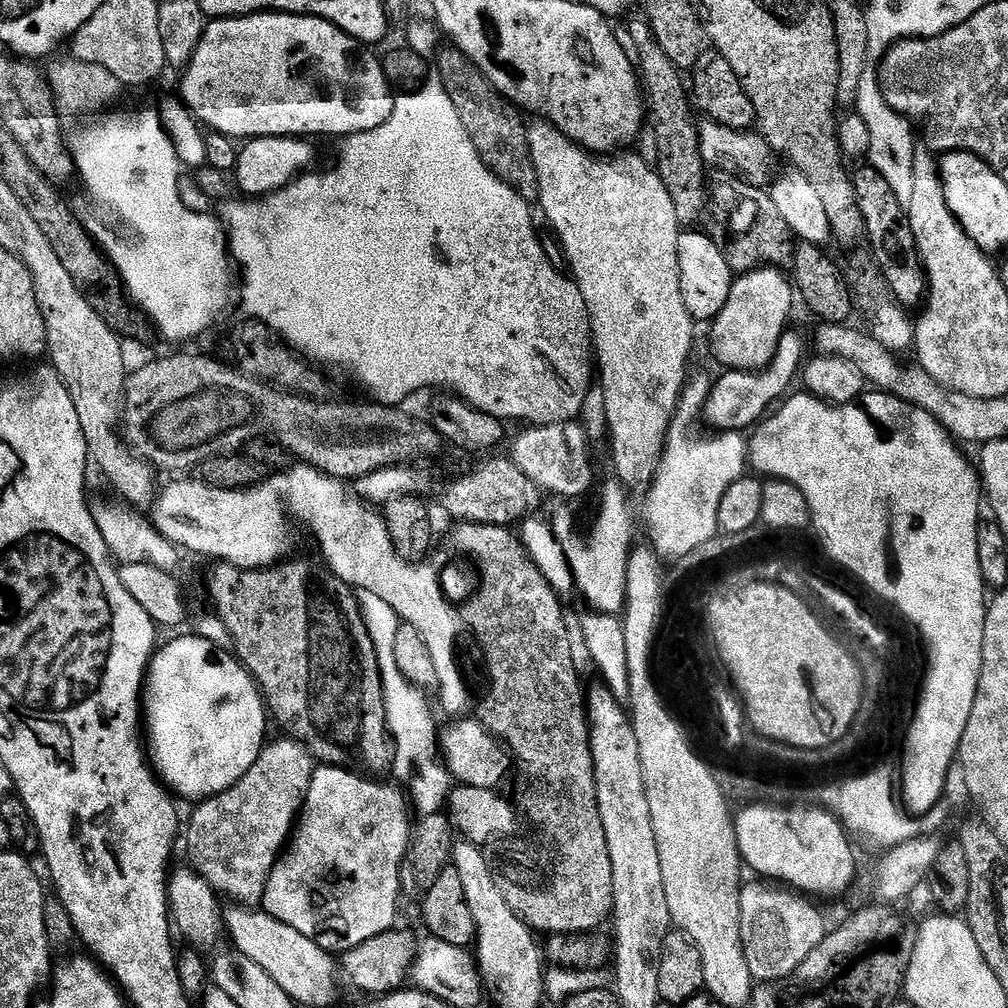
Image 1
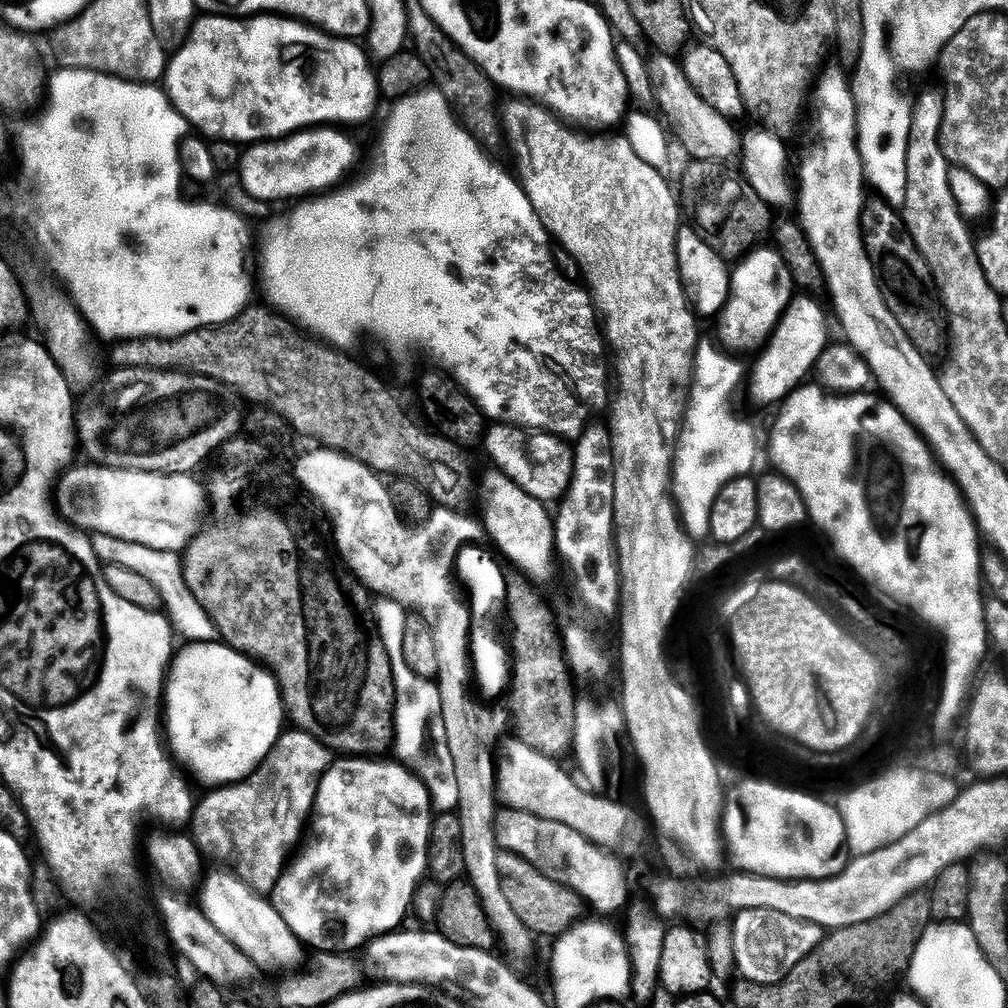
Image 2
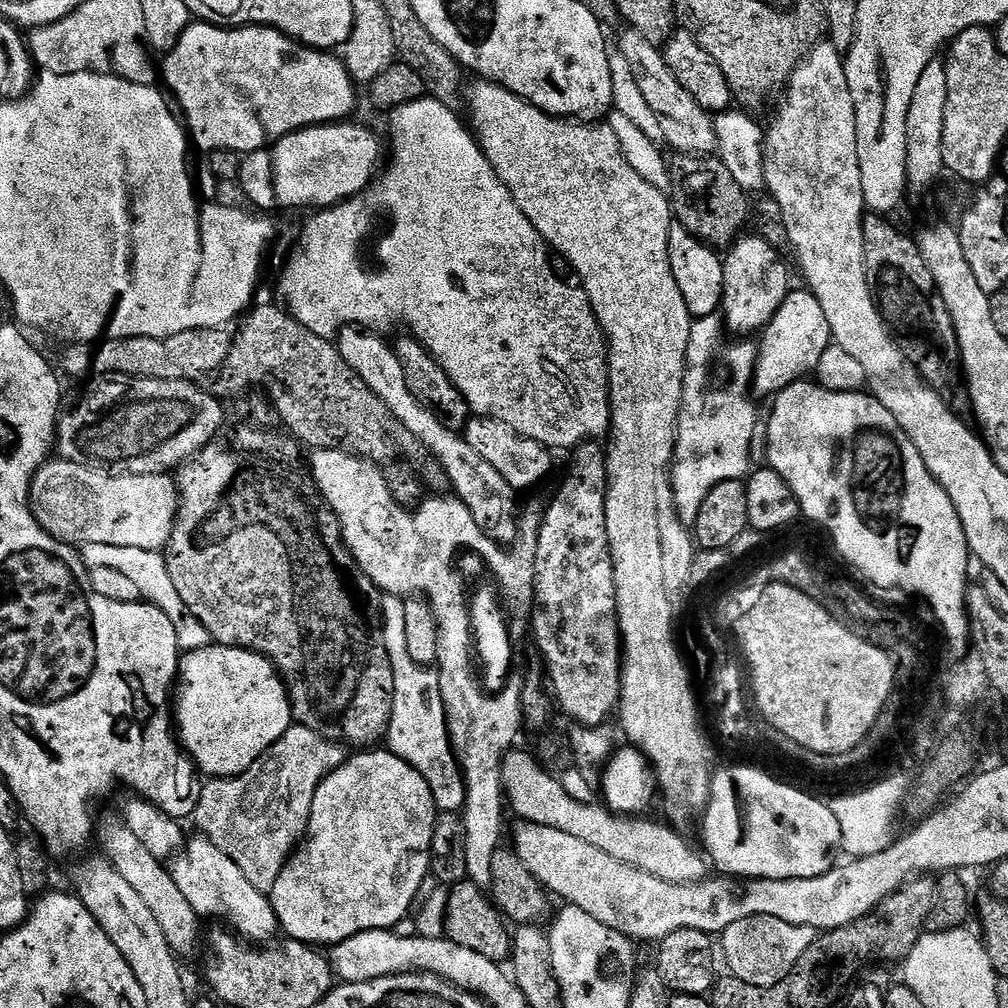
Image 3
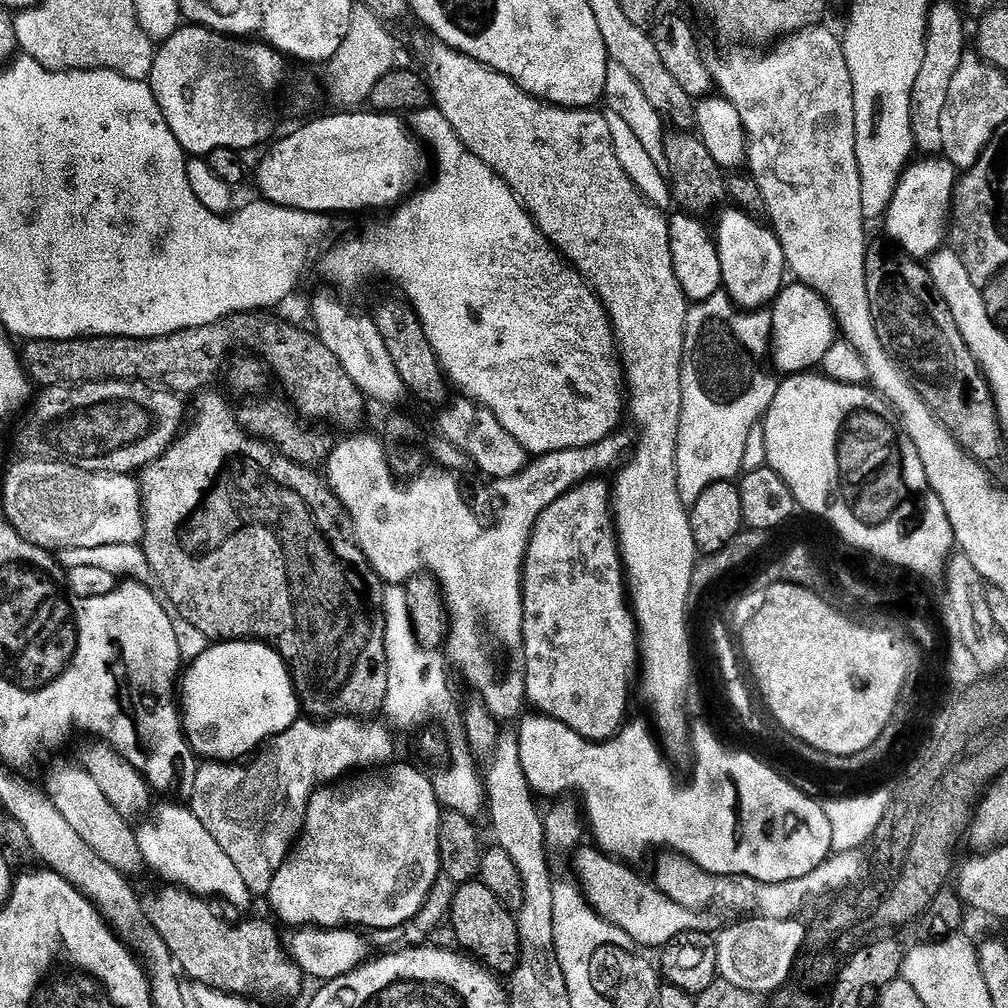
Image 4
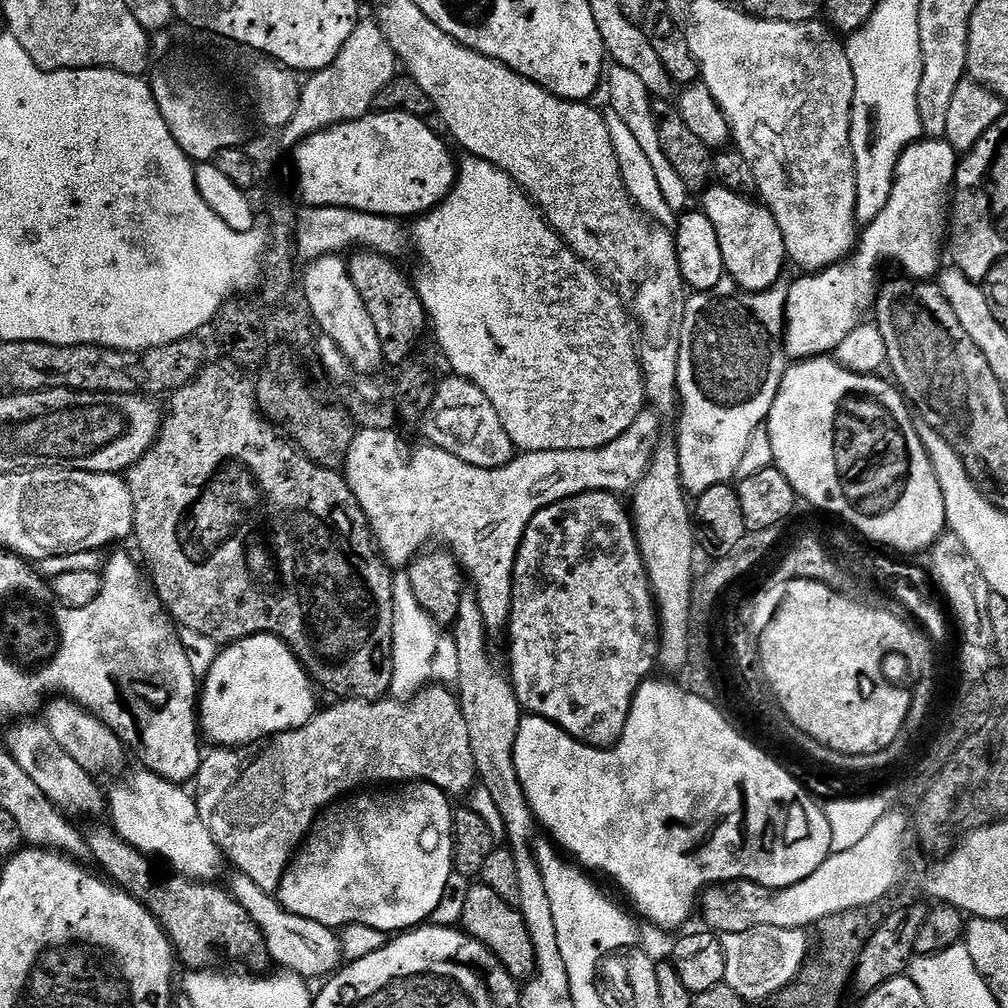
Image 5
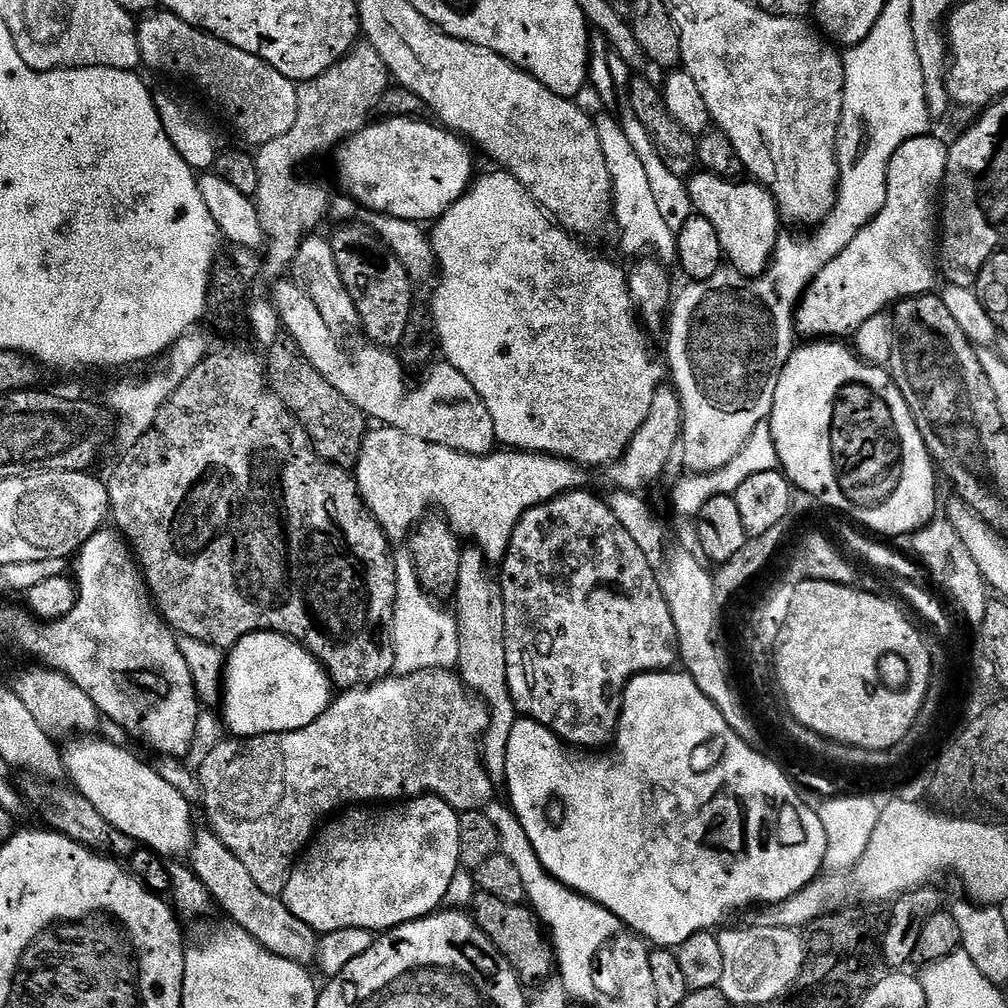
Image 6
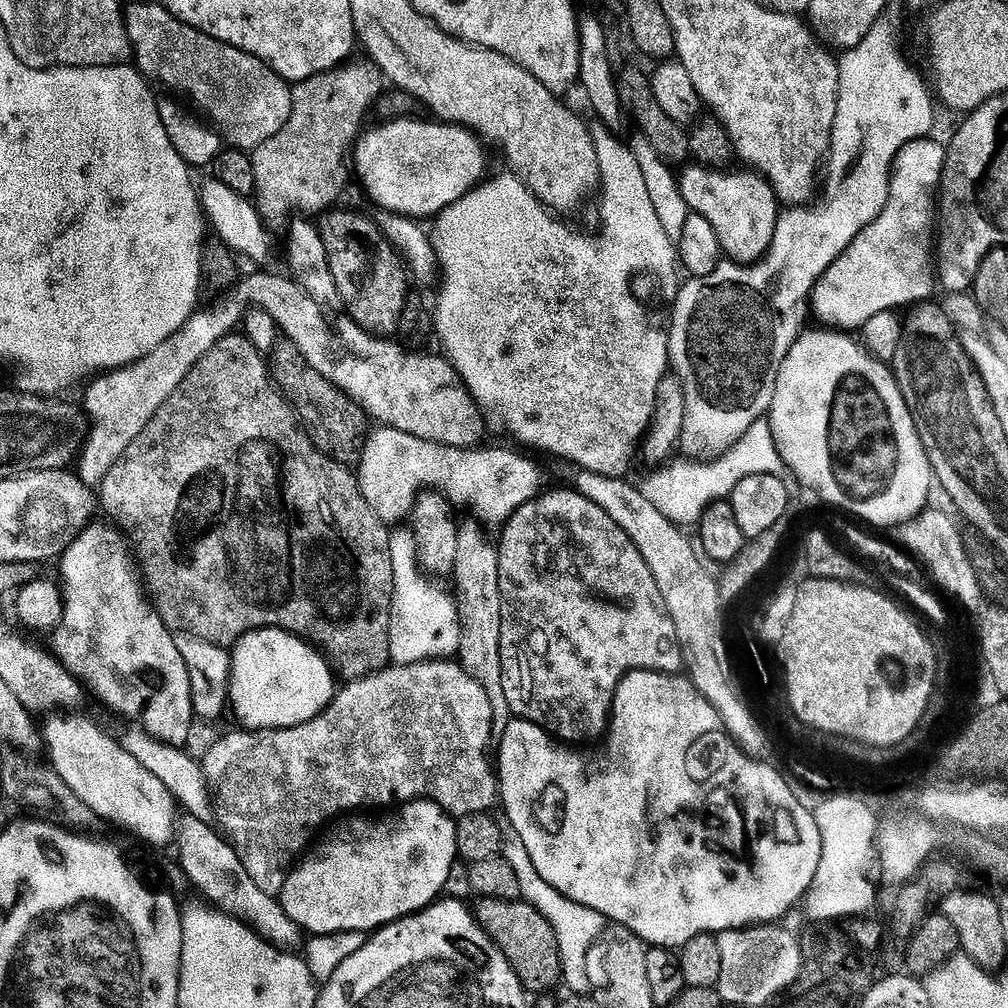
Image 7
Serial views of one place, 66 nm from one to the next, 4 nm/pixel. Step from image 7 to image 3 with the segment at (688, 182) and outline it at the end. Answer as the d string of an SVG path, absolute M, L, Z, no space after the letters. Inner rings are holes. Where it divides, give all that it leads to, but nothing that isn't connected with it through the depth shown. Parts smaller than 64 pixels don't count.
M761 235L747 236L737 239L724 260L722 316L726 321L727 331L732 334L759 333L767 328L790 291L784 256Z

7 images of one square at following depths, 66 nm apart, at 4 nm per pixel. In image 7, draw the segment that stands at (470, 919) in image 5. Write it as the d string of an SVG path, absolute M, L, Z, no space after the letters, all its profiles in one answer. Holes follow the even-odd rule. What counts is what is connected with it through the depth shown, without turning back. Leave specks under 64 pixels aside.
M521 898L519 900L486 900L481 899L480 905L475 905L474 915L480 921L480 927L487 932L488 937L492 939L502 950L502 954L510 962L510 966L516 972L517 978L523 984L525 992L535 994L552 994L559 984L565 979L564 968L562 964L562 954L554 926L548 919L542 915L533 904Z

